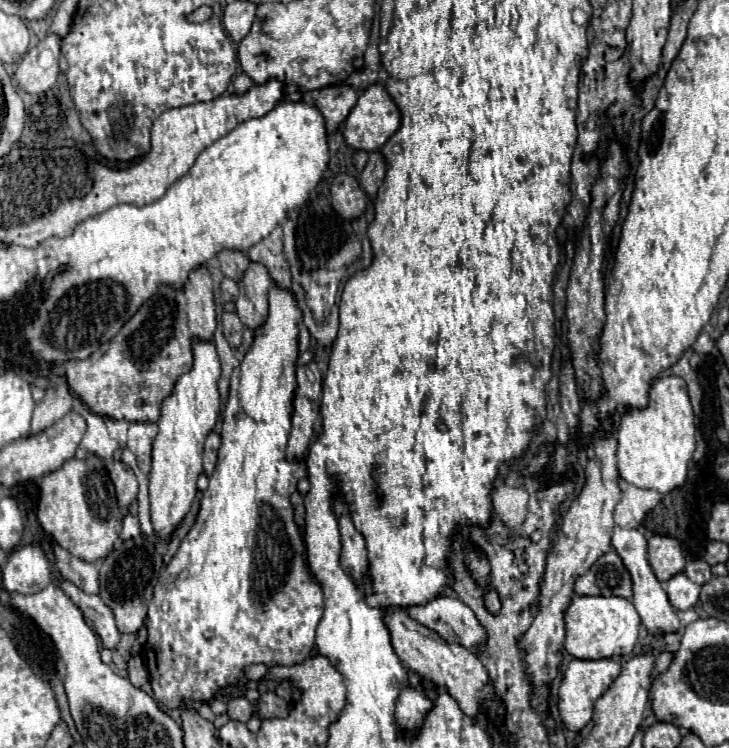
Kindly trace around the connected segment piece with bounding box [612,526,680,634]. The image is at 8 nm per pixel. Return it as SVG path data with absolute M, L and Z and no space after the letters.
M616 526L614 528L614 534L612 534L612 546L614 550L618 552L618 556L622 558L624 566L628 568L630 576L632 576L632 582L634 582L634 596L632 596L632 604L634 608L638 610L640 618L642 618L642 624L654 632L654 634L666 634L666 632L676 632L680 628L680 620L674 612L674 608L670 606L668 602L668 596L666 592L662 590L662 584L656 580L650 564L648 564L648 558L646 558L646 538L642 540L644 536L638 532L638 530L626 530L626 528L620 528Z

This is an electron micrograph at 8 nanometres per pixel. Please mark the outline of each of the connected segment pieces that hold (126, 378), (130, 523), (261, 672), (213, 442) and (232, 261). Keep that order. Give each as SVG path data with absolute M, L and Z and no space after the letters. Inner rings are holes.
M204 266L190 274L188 292L162 286L158 294L142 304L132 320L92 356L86 360L68 360L66 378L70 378L70 390L100 416L156 424L162 414L164 398L174 392L178 378L192 370L194 342L212 342L214 330L216 308L212 280Z
M126 516L124 518L124 526L122 526L122 532L120 532L120 538L122 540L128 540L128 538L134 538L136 534L140 534L140 524L138 524L138 518L134 516Z
M255 664L247 666L244 672L248 680L259 681L267 674L269 669L263 664Z
M210 432L204 444L204 472L210 476L214 466L216 466L216 456L218 456L218 448L220 448L220 434Z
M228 250L218 254L218 262L220 262L220 270L224 272L224 276L228 276L228 278L232 278L236 282L242 280L242 276L248 270L248 264L250 264L246 254L242 254L242 252L228 252Z

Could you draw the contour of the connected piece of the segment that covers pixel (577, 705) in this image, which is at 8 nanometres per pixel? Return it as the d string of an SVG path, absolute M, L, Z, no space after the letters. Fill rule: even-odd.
M604 658L604 660L572 660L562 674L562 684L558 690L558 712L564 726L572 732L580 732L590 720L594 712L594 702L604 694L604 690L614 682L620 674L620 664Z

